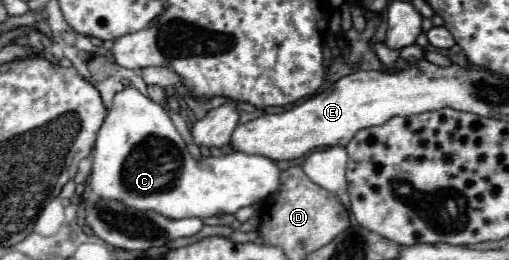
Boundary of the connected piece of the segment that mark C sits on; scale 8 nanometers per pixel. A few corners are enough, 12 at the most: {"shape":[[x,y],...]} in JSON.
{"shape":[[134,86],[98,130],[90,188],[166,218],[276,194],[274,160],[190,156]]}

